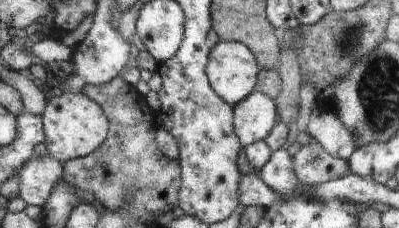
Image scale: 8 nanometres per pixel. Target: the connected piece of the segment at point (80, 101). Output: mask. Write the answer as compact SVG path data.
M64 92L50 100L43 114L46 128L46 144L52 156L58 158L64 165L75 158L87 157L97 152L106 144L110 136L110 118L106 110L95 102L95 99L84 92Z

